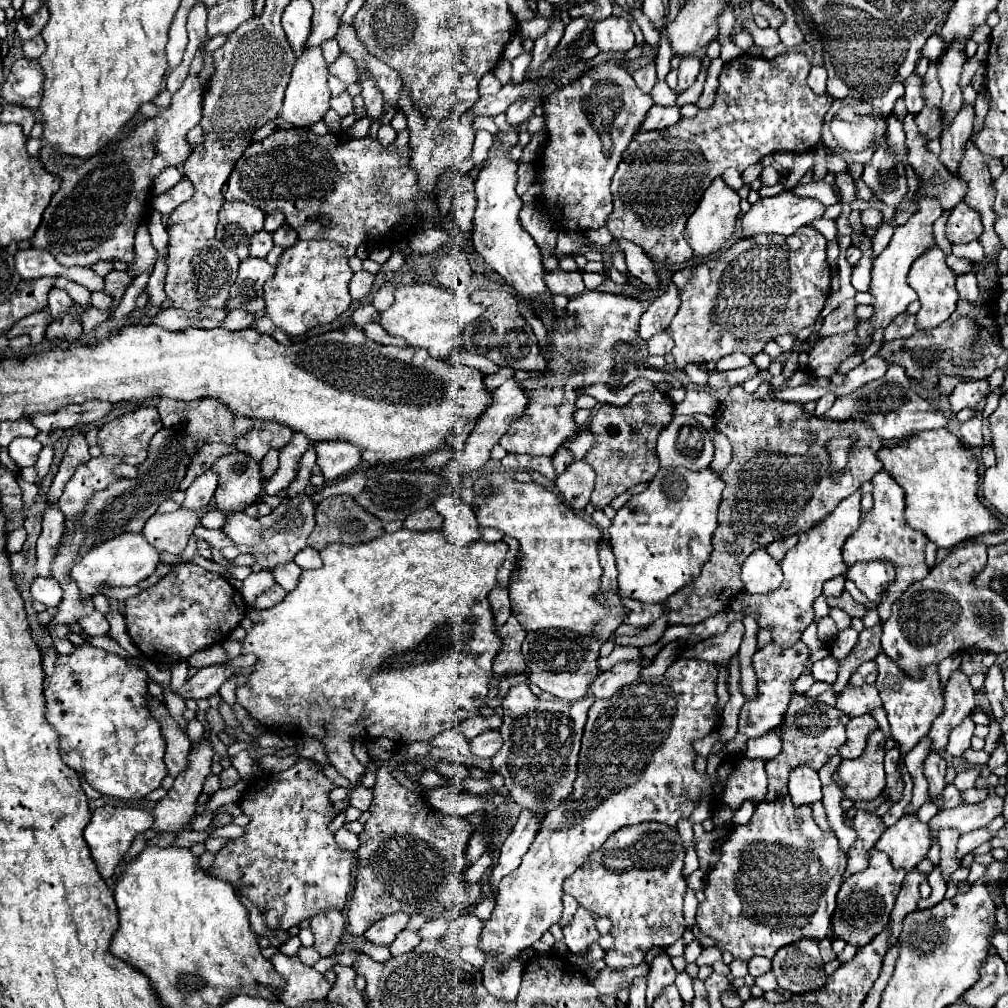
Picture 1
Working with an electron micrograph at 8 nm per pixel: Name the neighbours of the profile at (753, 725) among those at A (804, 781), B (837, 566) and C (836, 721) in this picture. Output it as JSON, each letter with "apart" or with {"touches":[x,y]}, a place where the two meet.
{"A":"apart","B":{"touches":[785,645]},"C":{"touches":[782,721]}}

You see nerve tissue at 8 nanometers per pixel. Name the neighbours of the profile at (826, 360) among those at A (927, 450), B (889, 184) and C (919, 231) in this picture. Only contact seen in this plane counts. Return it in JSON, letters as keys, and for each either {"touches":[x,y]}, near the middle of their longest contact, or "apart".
{"A":"apart","B":"apart","C":{"touches":[856,340]}}

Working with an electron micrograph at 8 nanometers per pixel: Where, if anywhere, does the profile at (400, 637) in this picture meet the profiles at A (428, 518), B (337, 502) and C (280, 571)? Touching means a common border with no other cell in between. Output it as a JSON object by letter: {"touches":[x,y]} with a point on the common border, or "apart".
{"A":{"touches":[421,530]},"B":{"touches":[350,544]},"C":{"touches":[297,582]}}

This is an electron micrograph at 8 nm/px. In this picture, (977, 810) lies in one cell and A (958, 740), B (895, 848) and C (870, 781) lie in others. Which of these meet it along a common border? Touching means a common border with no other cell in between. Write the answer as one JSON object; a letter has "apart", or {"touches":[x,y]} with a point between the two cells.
{"A":"apart","B":{"touches":[930,839]},"C":"apart"}

